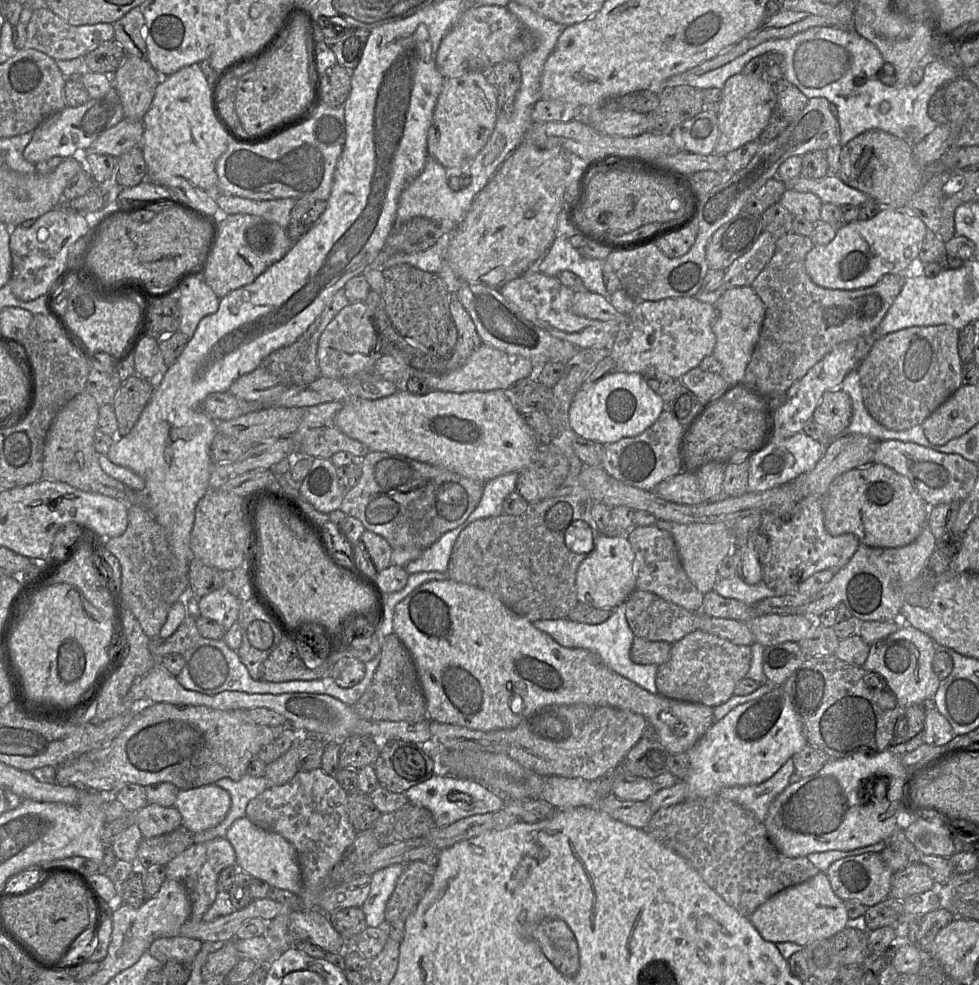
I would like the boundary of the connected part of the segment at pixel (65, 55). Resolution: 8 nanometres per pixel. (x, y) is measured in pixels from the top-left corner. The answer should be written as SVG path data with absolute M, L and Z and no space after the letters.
M44 7L34 10L27 24L26 48L38 50L54 60L71 60L83 58L103 42L114 39L114 36L114 26L111 23L75 26Z

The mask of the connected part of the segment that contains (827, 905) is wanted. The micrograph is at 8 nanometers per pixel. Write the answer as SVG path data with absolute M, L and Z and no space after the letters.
M826 873L781 890L759 906L749 917L761 937L774 944L793 942L802 947L821 939L832 938L847 927L845 903L832 890Z

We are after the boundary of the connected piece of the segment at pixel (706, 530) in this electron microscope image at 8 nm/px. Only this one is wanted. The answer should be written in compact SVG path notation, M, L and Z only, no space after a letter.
M669 522L682 566L696 588L705 595L713 591L718 582L718 567L735 550L735 537L727 522L682 524Z

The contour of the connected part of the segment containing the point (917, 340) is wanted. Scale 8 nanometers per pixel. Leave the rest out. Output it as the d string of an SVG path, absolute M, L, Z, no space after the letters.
M947 324L914 326L877 339L857 372L863 403L880 425L894 431L921 425L963 385L959 332Z

